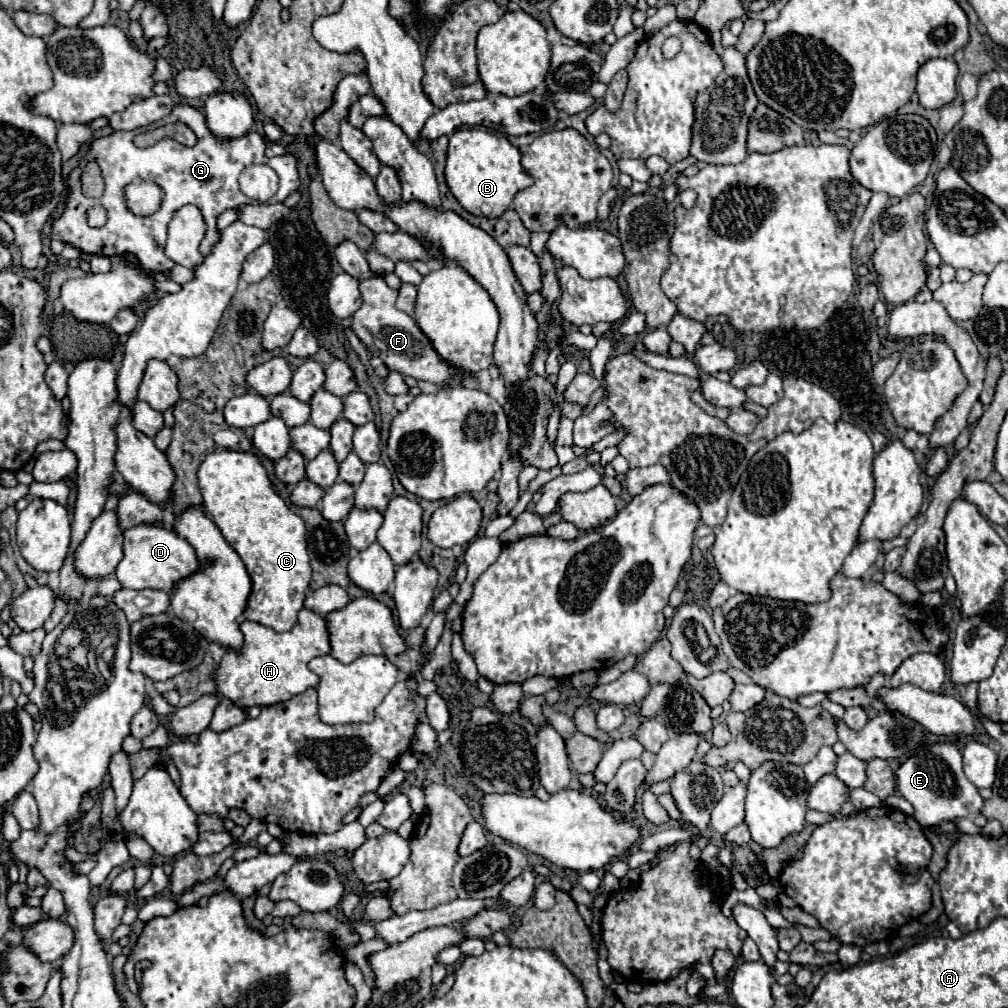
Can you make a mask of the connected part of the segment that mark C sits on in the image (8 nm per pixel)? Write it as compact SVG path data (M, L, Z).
M216 450L208 454L200 464L198 484L206 514L250 572L252 596L244 616L276 632L292 630L312 580L304 518L294 514L274 492L266 468L252 452Z

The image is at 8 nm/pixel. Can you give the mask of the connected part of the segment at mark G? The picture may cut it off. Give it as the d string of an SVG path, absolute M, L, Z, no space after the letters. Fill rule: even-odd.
M186 102L176 104L174 110L156 124L164 126L164 124L172 124L172 122L184 122L188 128L192 128L192 132L198 138L198 144L194 148L186 148L172 138L166 138L166 140L156 142L154 146L138 148L138 146L134 146L134 136L140 134L140 130L114 132L112 136L96 138L90 146L90 152L80 160L80 164L68 176L66 210L58 220L54 220L50 238L72 244L74 248L78 248L86 254L102 254L102 256L134 254L144 270L158 274L158 272L172 270L176 266L176 262L172 262L164 254L166 228L168 228L168 222L170 222L176 208L180 208L184 204L194 204L194 206L200 208L200 212L204 214L204 220L208 224L208 232L206 232L206 236L200 244L200 252L204 256L208 256L212 252L212 248L220 242L220 230L216 228L218 216L228 208L238 208L242 204L252 204L252 200L244 198L240 194L240 188L238 188L238 174L244 166L266 164L278 174L280 188L278 188L278 194L274 198L270 198L272 204L274 202L284 202L290 196L290 192L294 192L300 186L300 174L298 174L296 158L292 154L268 158L266 156L266 138L262 134L248 132L240 138L218 140L208 130L202 110L198 110L198 108L194 108ZM92 160L96 160L96 164L100 166L100 172L102 172L102 178L104 178L104 184L106 184L104 194L100 198L86 198L82 194L80 176L82 176L82 170L86 168L86 164L92 162ZM138 178L156 182L164 190L160 210L152 216L146 216L146 218L134 216L130 210L126 210L126 204L124 204L124 186L138 180ZM96 204L106 208L108 222L102 228L88 228L86 210L96 206Z

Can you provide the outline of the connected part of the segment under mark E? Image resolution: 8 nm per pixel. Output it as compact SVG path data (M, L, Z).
M954 744L926 746L920 754L908 758L896 772L898 792L914 806L914 818L920 826L934 826L952 818L972 818L982 810L982 796L970 784L962 770L962 754Z

